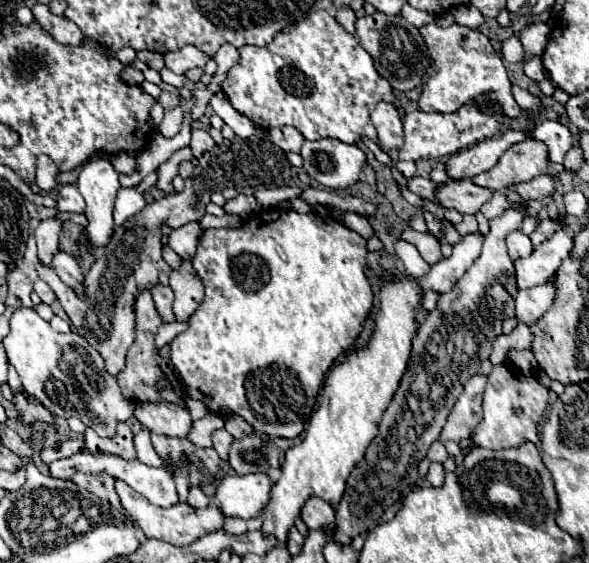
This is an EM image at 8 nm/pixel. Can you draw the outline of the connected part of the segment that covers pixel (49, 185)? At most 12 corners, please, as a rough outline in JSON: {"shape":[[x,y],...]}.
{"shape":[[48,155],[36,161],[36,185],[42,191],[58,187],[58,167]]}

